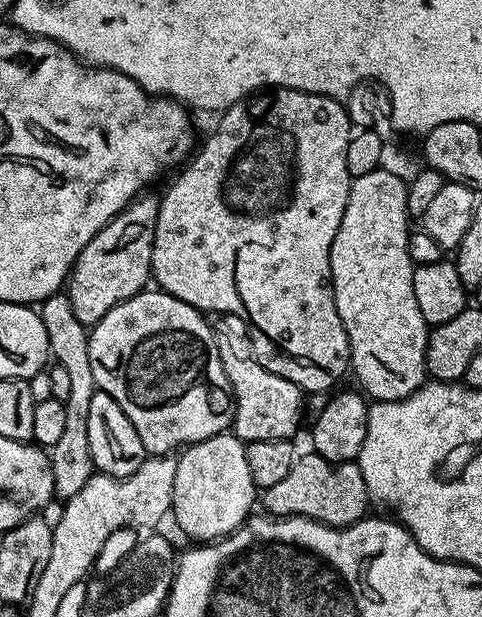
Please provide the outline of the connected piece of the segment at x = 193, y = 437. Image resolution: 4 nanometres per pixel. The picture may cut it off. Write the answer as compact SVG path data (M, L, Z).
M158 288L144 289L143 293L135 294L129 300L114 306L96 326L90 327L87 339L89 340L89 364L93 367L93 380L98 389L104 390L117 404L121 404L121 412L129 416L133 428L137 428L137 436L141 436L141 444L151 456L167 456L180 448L194 446L196 442L203 442L215 434L224 433L232 425L235 416L235 399L231 392L231 385L225 376L225 368L221 364L219 349L215 343L216 331L206 322L204 315L193 309L189 304L177 300L172 294L165 294Z

